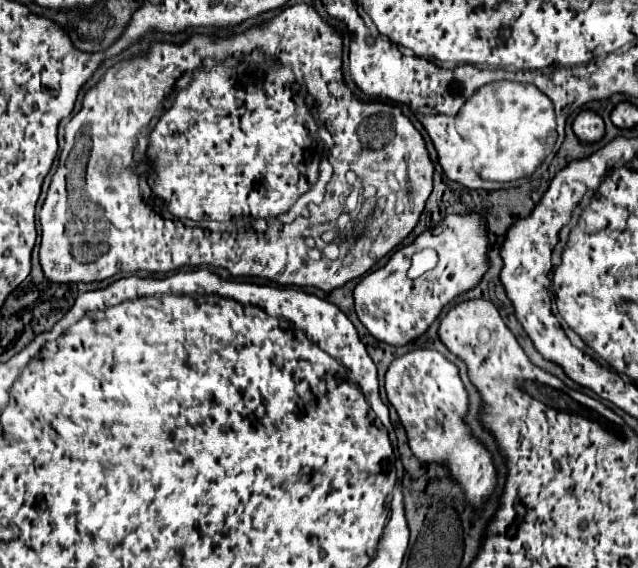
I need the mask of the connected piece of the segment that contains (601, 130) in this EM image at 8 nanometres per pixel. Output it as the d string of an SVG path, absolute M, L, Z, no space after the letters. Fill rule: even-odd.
M581 111L573 121L573 131L583 143L593 143L605 135L605 125L595 111Z

